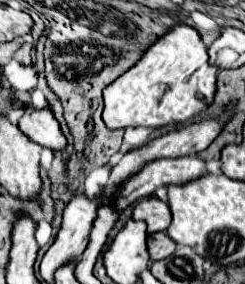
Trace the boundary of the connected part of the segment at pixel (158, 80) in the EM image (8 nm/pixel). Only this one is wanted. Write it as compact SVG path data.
M176 25L144 53L138 65L104 89L104 123L110 129L154 129L170 123L186 123L212 105L216 95L216 73L218 69L210 67L198 31L188 25Z

